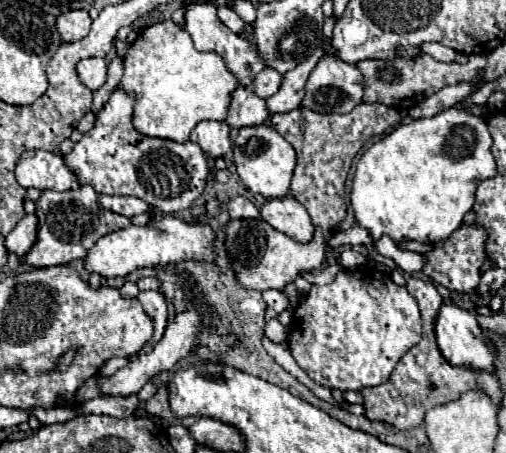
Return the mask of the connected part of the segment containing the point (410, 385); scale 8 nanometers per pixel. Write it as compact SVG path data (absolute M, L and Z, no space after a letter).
M407 278L405 288L409 294L417 300L419 310L421 310L421 320L423 320L423 338L419 344L415 344L397 364L395 372L391 374L391 380L387 384L375 386L375 388L363 388L359 394L363 396L363 408L365 416L369 420L379 420L385 424L391 424L395 428L407 430L423 424L423 416L427 410L439 404L447 404L451 400L457 400L463 392L475 390L477 388L477 370L467 368L467 366L453 366L449 364L435 342L435 332L433 332L433 316L437 316L437 308L441 306L443 298L435 290L431 282L419 280L419 278Z

